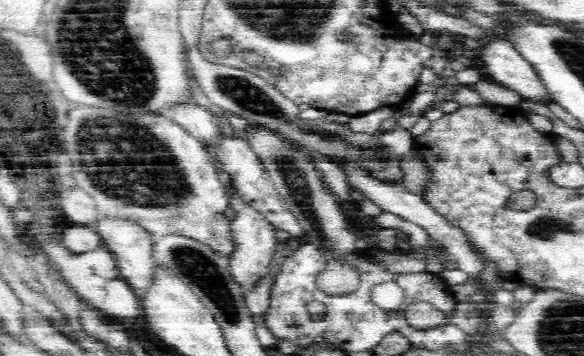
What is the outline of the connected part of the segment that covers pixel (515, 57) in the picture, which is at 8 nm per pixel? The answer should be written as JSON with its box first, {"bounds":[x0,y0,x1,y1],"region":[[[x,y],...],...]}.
{"bounds":[481,39,552,103],"region":[[[507,39],[485,42],[481,57],[487,76],[497,84],[515,91],[521,99],[549,103],[552,92],[544,84],[539,68]]]}

